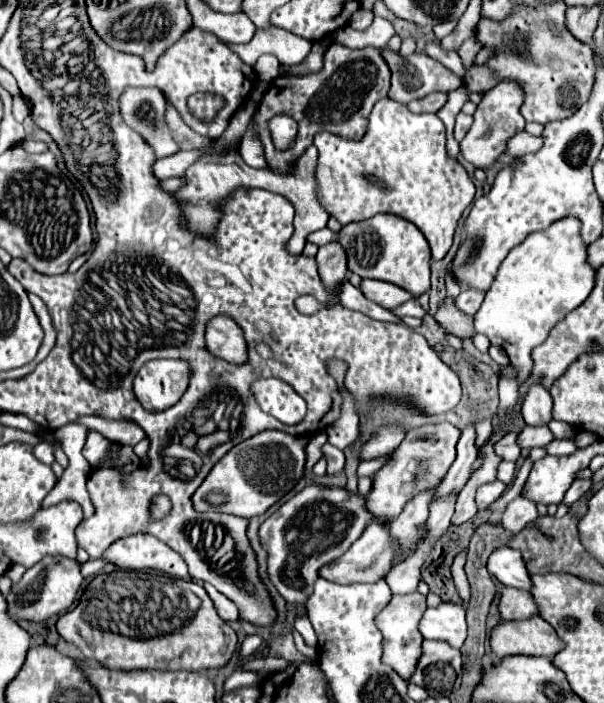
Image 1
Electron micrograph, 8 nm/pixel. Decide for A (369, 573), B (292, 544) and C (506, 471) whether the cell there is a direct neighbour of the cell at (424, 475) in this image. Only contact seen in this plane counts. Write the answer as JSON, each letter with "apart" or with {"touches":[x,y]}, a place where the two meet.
{"A":{"touches":[380,523]},"B":{"touches":[367,510]},"C":"apart"}

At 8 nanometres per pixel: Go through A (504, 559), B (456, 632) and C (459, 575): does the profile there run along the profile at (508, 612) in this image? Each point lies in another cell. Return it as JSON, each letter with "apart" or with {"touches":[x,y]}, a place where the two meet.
{"A":{"touches":[517,589]},"B":"apart","C":"apart"}

